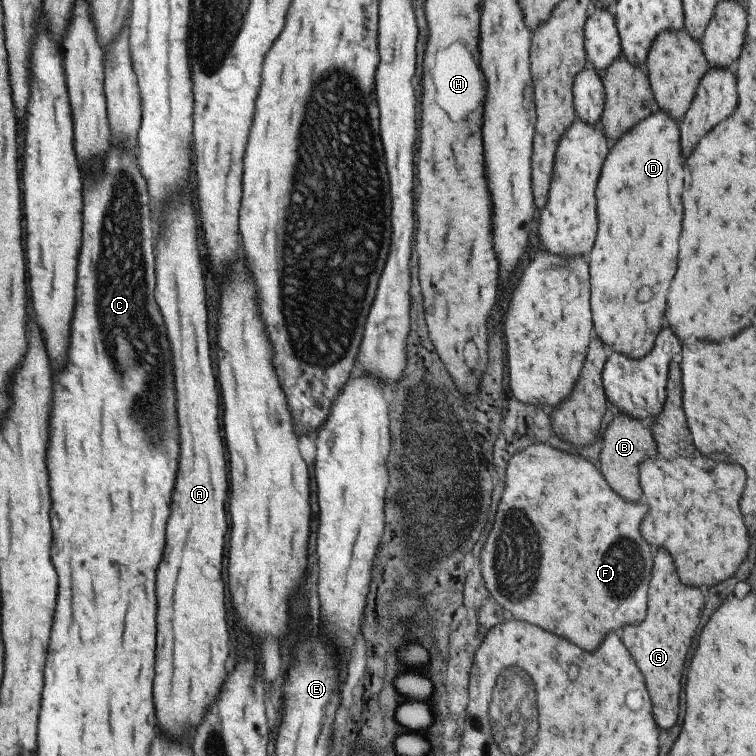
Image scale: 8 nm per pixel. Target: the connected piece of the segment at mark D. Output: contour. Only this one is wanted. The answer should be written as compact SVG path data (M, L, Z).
M659 110L615 142L597 182L597 236L587 264L593 330L605 346L630 359L642 359L663 326L665 294L677 266L681 182L677 124Z

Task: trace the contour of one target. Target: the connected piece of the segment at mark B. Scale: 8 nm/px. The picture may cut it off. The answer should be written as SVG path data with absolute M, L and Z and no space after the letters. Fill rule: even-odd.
M614 412L612 421L605 429L601 452L599 452L599 464L601 474L609 488L621 496L627 502L637 502L641 496L638 480L638 464L648 462L657 454L656 444L647 424L630 416Z

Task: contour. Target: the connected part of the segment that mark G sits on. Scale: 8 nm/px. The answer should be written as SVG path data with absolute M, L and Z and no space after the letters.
M657 550L657 556L653 558L651 578L649 578L647 616L641 624L623 628L621 642L625 644L627 652L631 654L631 660L637 664L645 680L645 686L649 690L649 698L653 704L653 722L661 730L669 730L677 722L681 670L697 630L701 608L703 608L701 592L695 588L683 588L675 576L671 556L663 550Z

